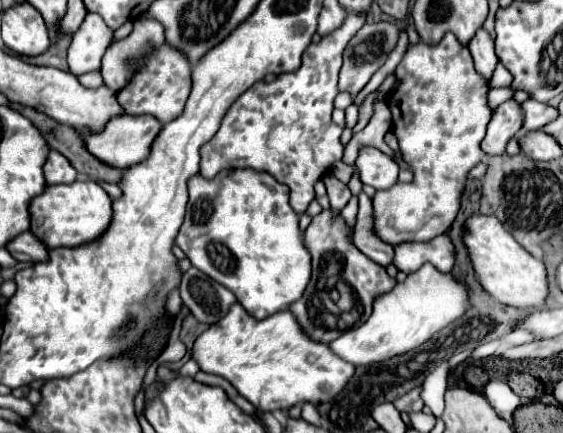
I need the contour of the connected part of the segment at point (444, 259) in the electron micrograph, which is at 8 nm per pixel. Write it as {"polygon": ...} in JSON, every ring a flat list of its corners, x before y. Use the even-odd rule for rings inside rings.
{"polygon":[[444,232,440,236,434,236,426,242,402,242,394,246,394,264,398,270,410,274,416,272,424,262,434,264,438,270,452,270,452,264,456,260,456,250,452,246,450,236]]}

